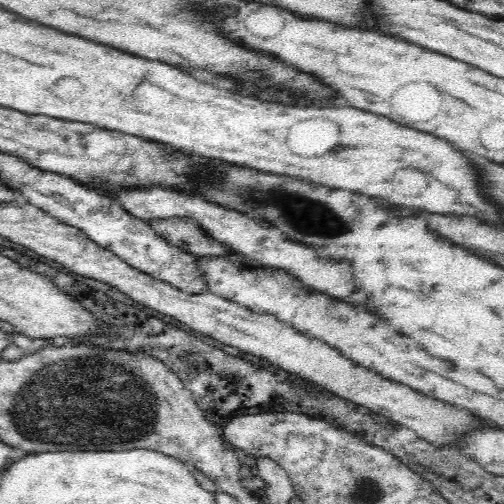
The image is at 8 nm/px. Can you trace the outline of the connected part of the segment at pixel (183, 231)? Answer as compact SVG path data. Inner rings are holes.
M172 218L152 222L150 226L170 244L195 257L208 255L235 257L231 252L227 252L227 248L206 236L193 220Z

